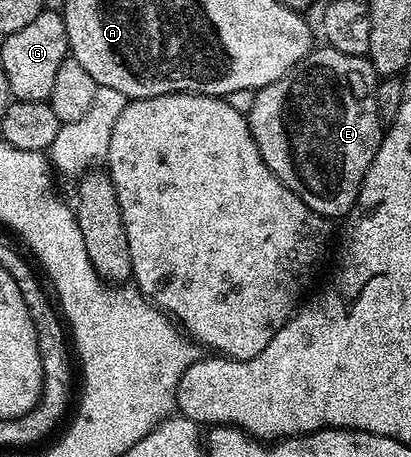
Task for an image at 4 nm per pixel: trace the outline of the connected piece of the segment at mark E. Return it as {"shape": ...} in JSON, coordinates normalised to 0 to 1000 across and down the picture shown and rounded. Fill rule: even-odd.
{"shape":[[[774,101],[757,109],[718,149],[701,153],[701,162],[691,162],[672,179],[623,199],[620,221],[603,252],[608,291],[652,363],[652,372],[662,372],[662,381],[672,381],[672,389],[681,389],[681,398],[691,398],[691,407],[701,407],[701,416],[710,416],[710,425],[727,429],[759,462],[774,464],[788,475],[815,477],[813,473],[825,473],[832,477],[856,462],[866,433],[876,425],[876,407],[886,398],[886,381],[895,381],[895,363],[905,363],[905,346],[915,346],[915,328],[934,295],[934,274],[915,241],[915,188],[922,173],[920,160],[912,158],[891,123],[827,118],[827,109],[815,105]]]}

